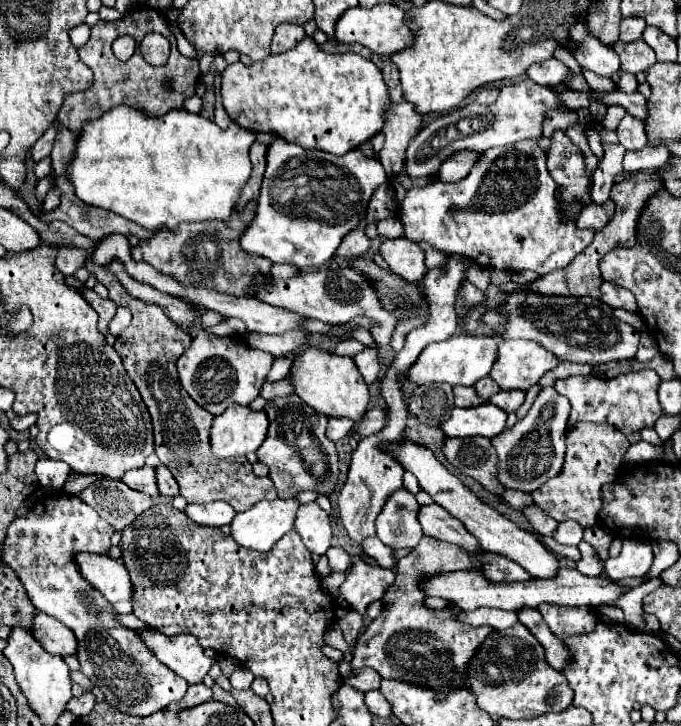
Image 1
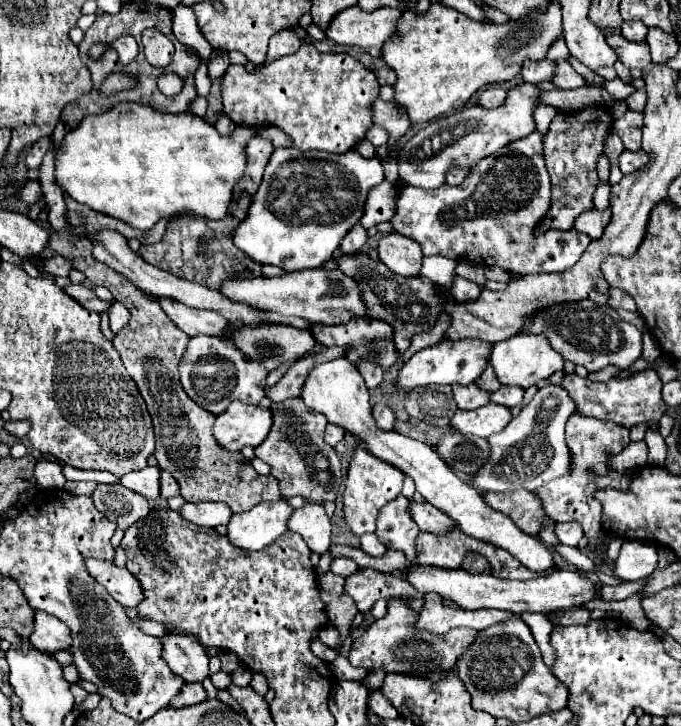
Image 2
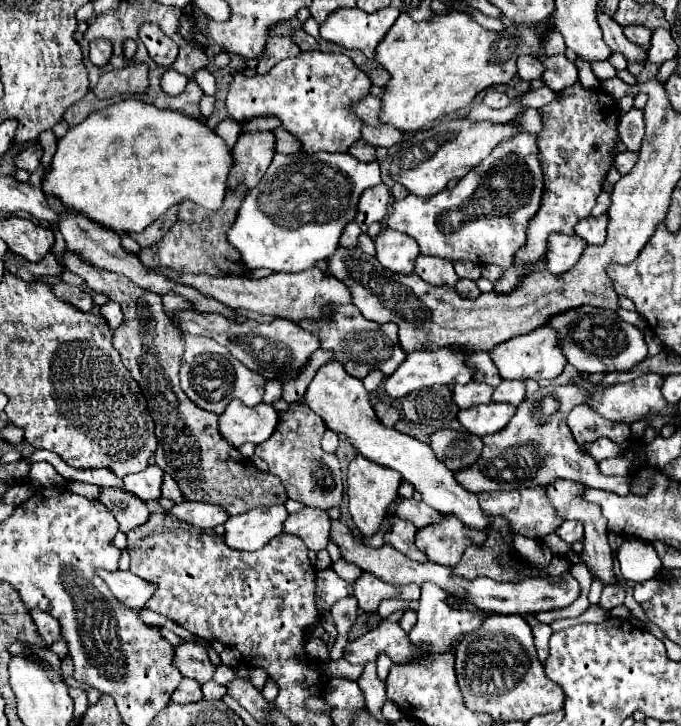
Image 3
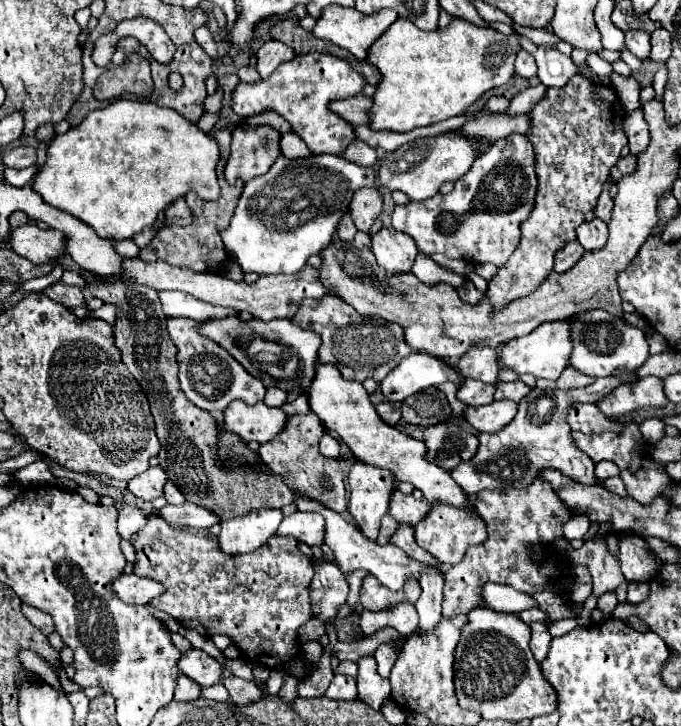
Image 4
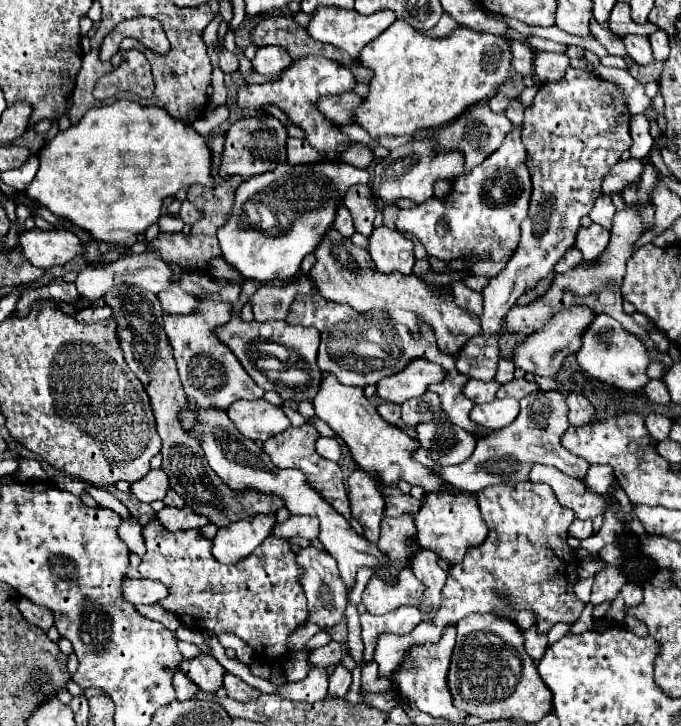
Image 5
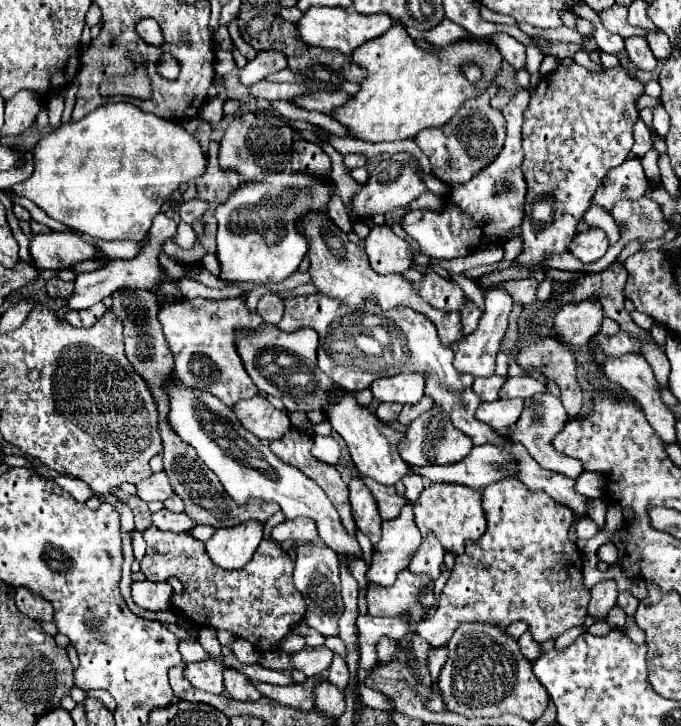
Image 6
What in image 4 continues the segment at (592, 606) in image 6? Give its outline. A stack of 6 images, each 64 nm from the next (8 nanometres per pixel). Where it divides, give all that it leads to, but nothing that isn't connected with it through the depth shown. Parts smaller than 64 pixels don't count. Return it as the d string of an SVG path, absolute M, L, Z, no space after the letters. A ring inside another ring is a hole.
M598 536L592 540L586 540L580 550L572 552L570 560L574 564L586 564L590 568L590 574L594 580L592 594L596 598L600 598L606 592L614 592L624 582L624 574L620 572L618 560L610 556L606 542L600 540Z

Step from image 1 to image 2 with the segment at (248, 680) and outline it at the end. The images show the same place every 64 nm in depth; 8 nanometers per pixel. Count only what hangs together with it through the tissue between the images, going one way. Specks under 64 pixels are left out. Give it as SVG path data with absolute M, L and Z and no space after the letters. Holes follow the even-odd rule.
M240 666L236 672L232 672L232 682L238 686L248 686L252 680L252 670L248 666Z

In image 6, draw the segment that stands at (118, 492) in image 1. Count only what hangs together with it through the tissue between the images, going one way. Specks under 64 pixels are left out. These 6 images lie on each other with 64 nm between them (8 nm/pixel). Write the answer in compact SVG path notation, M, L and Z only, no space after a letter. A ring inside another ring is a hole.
M138 530L132 532L132 546L134 546L134 558L142 560L144 552L146 552L146 542L144 542L144 538L142 538L142 534Z

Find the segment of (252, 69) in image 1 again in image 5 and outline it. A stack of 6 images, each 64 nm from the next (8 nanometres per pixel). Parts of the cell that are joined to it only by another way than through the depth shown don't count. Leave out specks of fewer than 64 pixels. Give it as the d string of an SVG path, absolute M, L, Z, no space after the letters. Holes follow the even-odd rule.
M308 56L308 58L294 62L286 70L282 70L282 78L276 80L276 82L248 84L248 86L240 88L238 106L240 108L262 108L264 104L276 104L286 116L290 116L290 120L296 126L300 126L306 132L306 140L314 148L328 150L328 148L336 148L340 142L346 142L348 136L342 134L324 114L320 114L316 110L314 102L320 96L350 92L354 88L354 84L356 84L356 80L354 80L352 72L348 72L348 68L344 68L342 64L328 60L324 56Z

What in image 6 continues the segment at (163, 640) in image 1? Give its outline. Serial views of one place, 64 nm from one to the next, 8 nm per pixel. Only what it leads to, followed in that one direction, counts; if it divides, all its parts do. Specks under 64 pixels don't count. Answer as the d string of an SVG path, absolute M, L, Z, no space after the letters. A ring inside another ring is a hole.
M204 660L204 662L188 664L184 670L184 678L198 690L204 690L210 694L222 694L224 692L222 672L224 672L222 664L214 660Z

